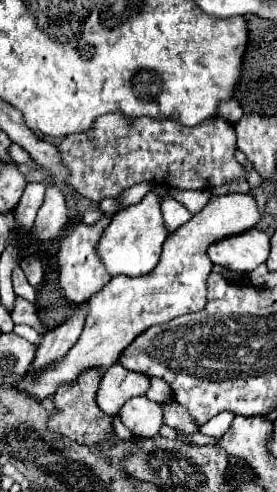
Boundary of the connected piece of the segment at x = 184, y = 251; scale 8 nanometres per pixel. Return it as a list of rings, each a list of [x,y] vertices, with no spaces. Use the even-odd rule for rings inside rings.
[[[251,194],[211,196],[209,204],[199,214],[195,214],[181,230],[177,230],[167,238],[167,242],[163,244],[161,260],[149,274],[133,278],[131,276],[111,278],[109,284],[87,302],[89,310],[83,332],[75,342],[75,346],[65,354],[65,358],[49,366],[49,370],[43,370],[39,376],[27,374],[21,380],[19,388],[35,398],[51,396],[55,394],[57,386],[73,382],[77,374],[85,368],[97,366],[107,370],[111,364],[117,362],[117,358],[133,342],[133,338],[143,330],[147,330],[149,326],[169,322],[189,312],[203,310],[207,302],[205,282],[213,266],[205,256],[207,246],[225,236],[241,234],[253,228],[259,222],[259,218],[261,212],[257,210],[257,204]]]

